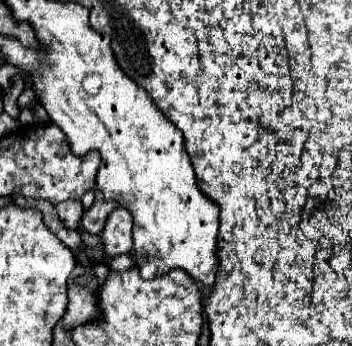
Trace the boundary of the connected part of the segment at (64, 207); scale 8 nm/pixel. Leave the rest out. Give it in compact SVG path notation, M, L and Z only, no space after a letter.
M65 201L57 205L59 211L59 219L63 221L63 225L67 229L79 229L79 221L83 215L83 205L81 201Z

